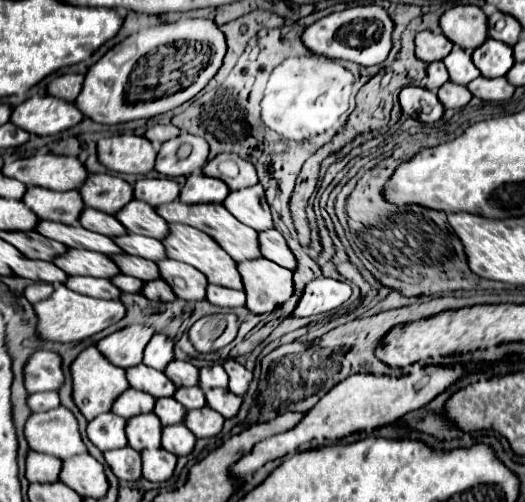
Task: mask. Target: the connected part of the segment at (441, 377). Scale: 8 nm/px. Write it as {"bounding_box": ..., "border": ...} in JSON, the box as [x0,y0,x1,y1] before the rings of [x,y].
{"bounding_box":[229,363,477,479],"border":[[[469,363],[467,367],[429,365],[429,367],[417,367],[415,371],[411,371],[409,375],[403,375],[399,379],[395,375],[381,375],[381,377],[353,375],[353,377],[347,377],[345,381],[335,385],[325,397],[321,397],[317,401],[317,405],[311,407],[293,429],[257,443],[255,449],[243,457],[243,461],[237,461],[233,467],[229,467],[229,473],[235,479],[237,477],[247,479],[265,463],[279,459],[279,457],[285,457],[289,453],[295,453],[305,443],[313,443],[313,441],[325,443],[325,441],[333,441],[333,439],[343,439],[343,437],[357,433],[357,431],[373,431],[377,427],[389,425],[393,421],[397,421],[399,417],[403,417],[405,413],[415,411],[415,409],[423,407],[425,403],[429,403],[433,397],[437,397],[441,391],[445,391],[445,387],[449,387],[463,373],[467,373],[469,369],[475,369],[475,367],[477,367],[475,363]]]}

